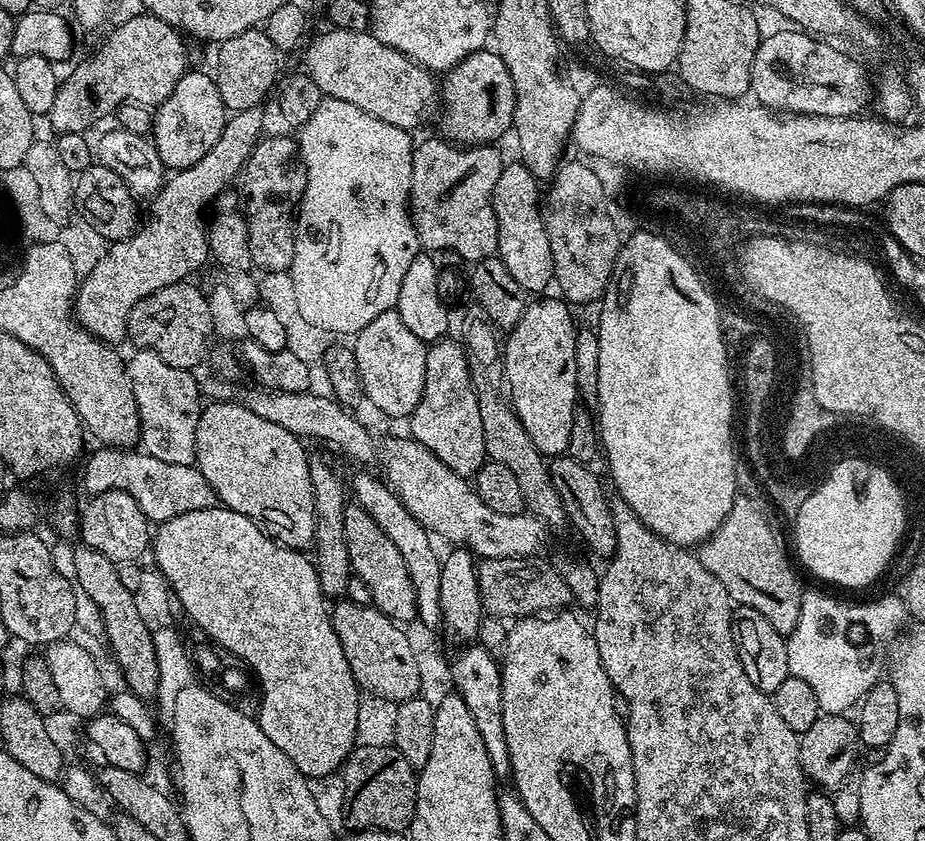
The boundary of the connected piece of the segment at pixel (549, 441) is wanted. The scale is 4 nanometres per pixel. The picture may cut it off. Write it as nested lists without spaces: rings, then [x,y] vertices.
[[[544,298],[529,303],[522,318],[507,333],[508,341],[503,341],[504,378],[512,408],[526,426],[530,442],[544,457],[555,458],[568,451],[570,426],[578,411],[574,366],[578,324],[572,321],[573,309],[563,299],[540,299]]]

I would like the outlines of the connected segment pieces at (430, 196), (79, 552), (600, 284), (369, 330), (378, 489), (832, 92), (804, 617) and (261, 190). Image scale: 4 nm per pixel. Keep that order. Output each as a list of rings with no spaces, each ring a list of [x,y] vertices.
[[[443,138],[424,140],[412,149],[412,185],[408,191],[410,215],[421,249],[429,253],[453,252],[467,262],[485,260],[497,255],[498,222],[492,209],[494,182],[505,166],[502,158],[492,146],[461,146]]]
[[[74,547],[76,578],[75,587],[87,594],[101,612],[103,624],[102,636],[108,639],[112,647],[115,667],[124,676],[124,683],[129,692],[140,696],[145,701],[151,701],[158,690],[158,658],[155,656],[155,644],[150,625],[138,614],[135,594],[122,586],[118,578],[117,565],[112,563],[106,554],[98,554],[98,550]]]
[[[561,163],[556,173],[550,178],[546,191],[542,196],[542,215],[546,226],[546,238],[550,238],[550,254],[552,255],[552,278],[555,287],[560,287],[559,295],[569,305],[592,304],[603,297],[614,270],[614,262],[620,253],[622,241],[614,230],[613,219],[610,218],[610,201],[602,192],[602,185],[591,169],[589,163]]]
[[[395,310],[378,314],[374,322],[355,333],[354,340],[358,374],[362,374],[364,400],[388,416],[411,417],[426,386],[428,344],[403,324],[402,318]]]
[[[368,470],[360,471],[362,472],[350,480],[351,495],[352,492],[356,495],[353,496],[355,503],[366,510],[370,518],[378,522],[378,526],[382,526],[382,534],[386,534],[386,538],[394,542],[398,554],[402,554],[402,562],[406,562],[406,571],[410,573],[410,582],[414,582],[418,620],[430,628],[439,629],[442,624],[442,602],[438,600],[442,579],[441,553],[436,553],[428,529],[418,522],[418,518],[414,518],[414,514],[410,514],[410,510],[406,510],[406,506],[402,506],[391,487],[379,475],[371,476]]]
[[[788,30],[792,32],[772,32],[763,37],[754,54],[754,66],[750,66],[751,95],[763,107],[771,108],[781,114],[797,116],[843,116],[859,117],[864,107],[869,107],[870,97],[874,88],[868,85],[868,76],[864,68],[856,60],[851,60],[844,52],[835,48],[835,43],[824,38],[817,38],[803,30]]]
[[[804,592],[802,610],[798,614],[798,626],[794,626],[794,630],[786,636],[788,670],[791,675],[802,678],[802,682],[808,683],[814,690],[821,713],[851,713],[885,675],[884,659],[887,658],[899,632],[905,627],[905,623],[896,620],[896,612],[900,612],[901,606],[904,605],[902,601],[896,604],[898,599],[899,596],[895,600],[886,600],[880,596],[869,604],[847,604],[846,601],[835,600],[824,592]]]
[[[265,135],[254,146],[250,158],[244,162],[244,170],[239,177],[239,195],[242,197],[244,221],[248,224],[248,241],[252,263],[261,273],[288,272],[294,262],[296,249],[296,217],[294,210],[299,209],[300,200],[304,196],[306,186],[306,170],[300,158],[300,145],[288,136]]]

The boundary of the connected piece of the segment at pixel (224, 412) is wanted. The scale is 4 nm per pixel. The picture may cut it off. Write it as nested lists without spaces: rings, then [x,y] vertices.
[[[222,400],[212,402],[201,411],[198,418],[198,430],[196,431],[196,463],[195,467],[199,468],[201,474],[206,478],[206,482],[210,482],[210,486],[214,490],[217,501],[223,507],[234,510],[238,514],[242,514],[246,518],[250,518],[255,524],[263,527],[264,531],[272,537],[273,540],[279,540],[281,544],[288,548],[304,550],[315,541],[316,538],[316,519],[314,518],[314,490],[310,486],[310,466],[308,465],[309,453],[304,452],[301,437],[291,433],[290,430],[283,429],[275,422],[268,422],[265,418],[260,418],[253,411],[248,410],[246,406],[233,402],[231,400]]]

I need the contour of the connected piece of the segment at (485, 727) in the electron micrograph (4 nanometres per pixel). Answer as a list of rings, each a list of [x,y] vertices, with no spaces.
[[[464,646],[456,657],[452,656],[452,687],[455,695],[466,702],[470,714],[474,718],[474,726],[478,726],[478,734],[482,734],[482,742],[486,745],[486,754],[490,754],[490,766],[497,777],[508,778],[512,774],[510,750],[506,746],[506,726],[502,722],[502,677],[497,657],[479,646]]]

